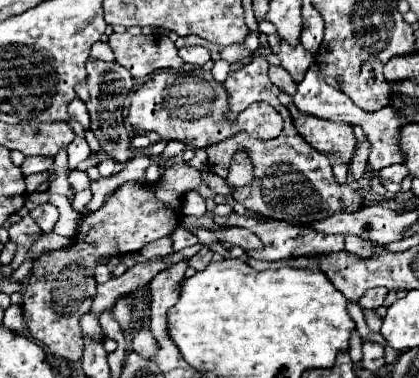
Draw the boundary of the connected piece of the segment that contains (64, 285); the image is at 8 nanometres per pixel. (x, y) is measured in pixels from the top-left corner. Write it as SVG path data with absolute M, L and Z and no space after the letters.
M173 160L171 166L165 168L163 178L159 182L159 186L143 186L139 182L125 182L123 186L119 186L109 198L107 202L91 214L85 214L81 224L79 224L79 232L73 240L73 246L67 250L55 250L49 254L43 254L39 260L35 260L33 264L33 274L29 278L29 284L23 292L23 316L27 320L27 328L31 332L31 336L35 340L39 340L41 344L47 346L47 350L55 356L55 358L63 358L69 362L77 362L81 360L83 354L83 334L81 334L81 326L79 320L83 314L89 312L93 296L95 296L95 286L97 282L93 280L93 270L97 266L97 260L101 256L123 256L127 252L139 252L143 246L147 246L153 240L159 240L163 236L169 236L181 218L181 202L187 190L197 190L205 200L213 198L213 190L203 182L199 170L191 168L185 160Z

